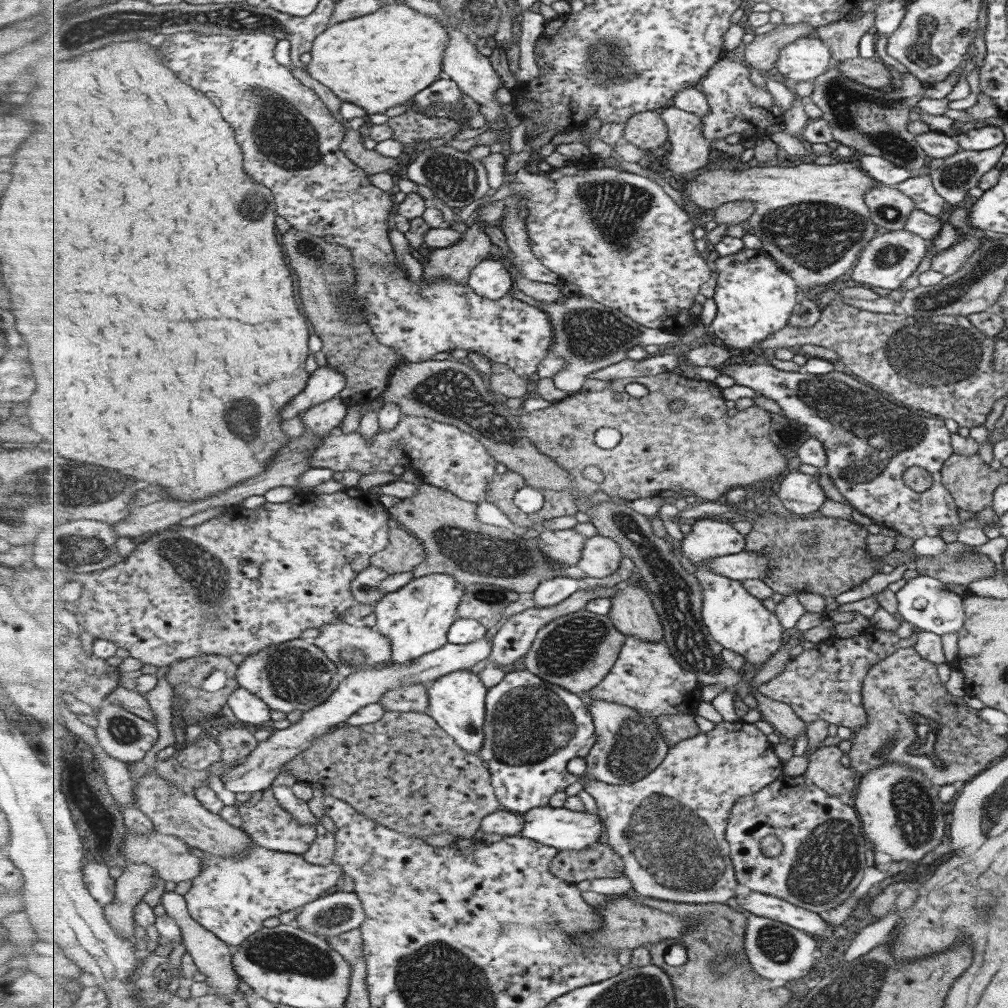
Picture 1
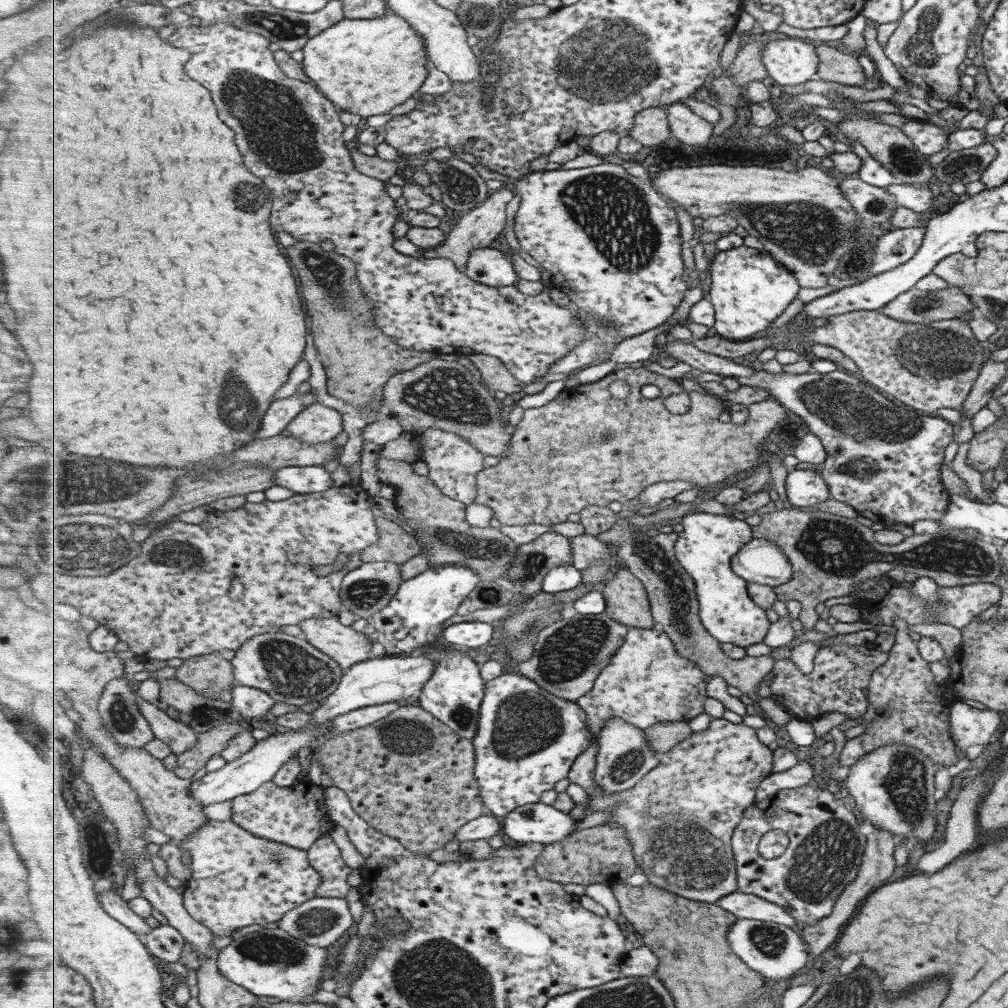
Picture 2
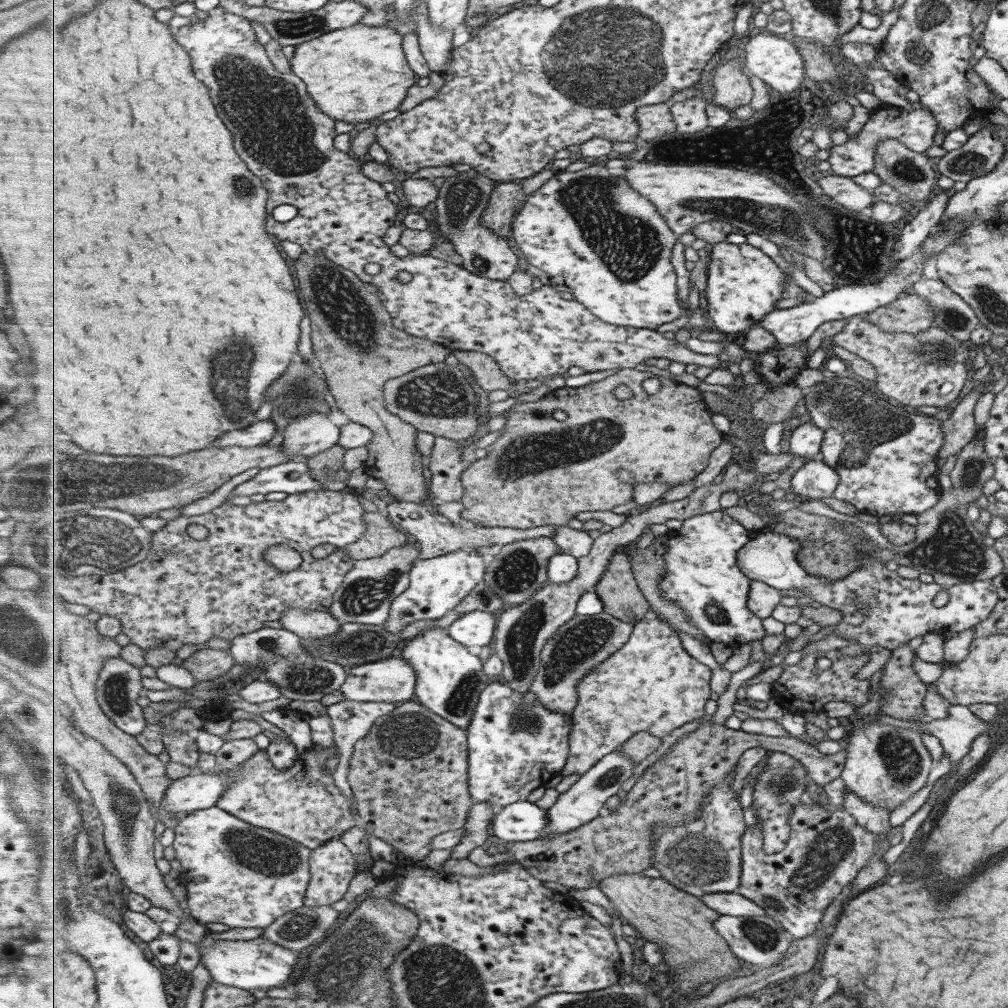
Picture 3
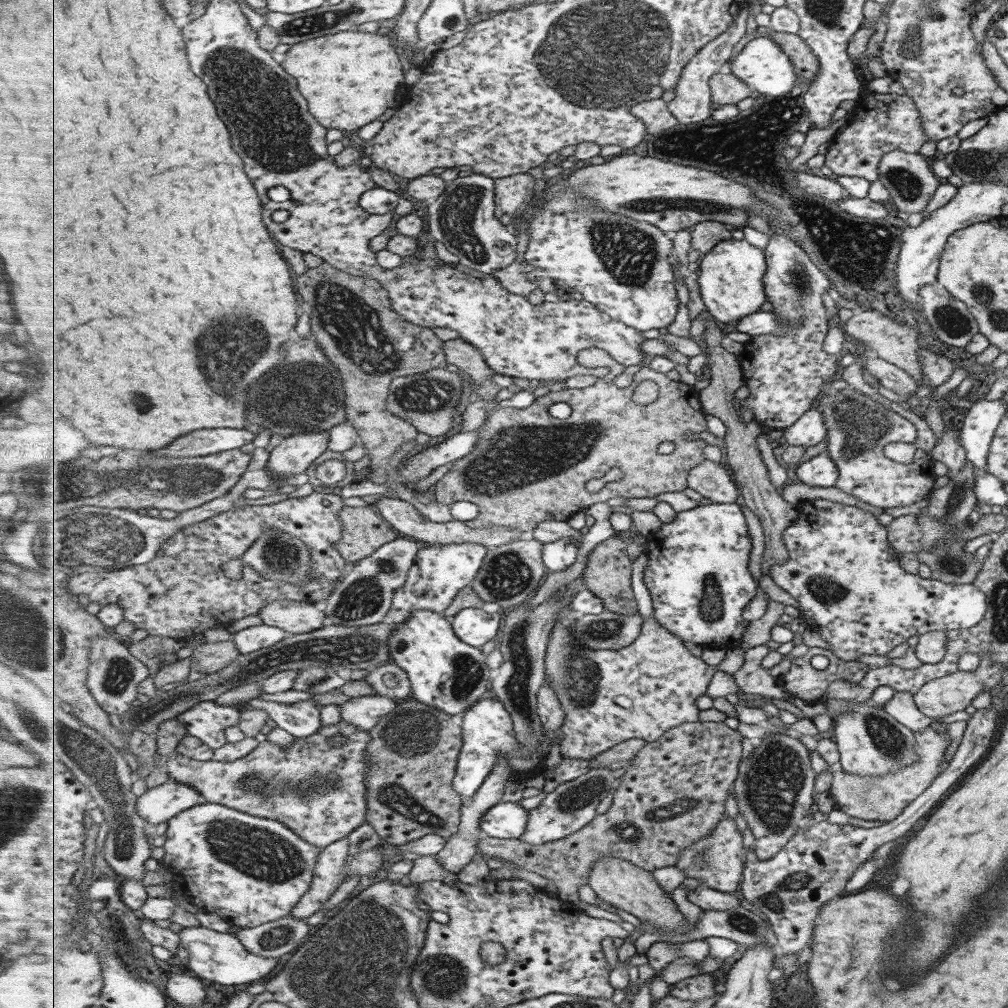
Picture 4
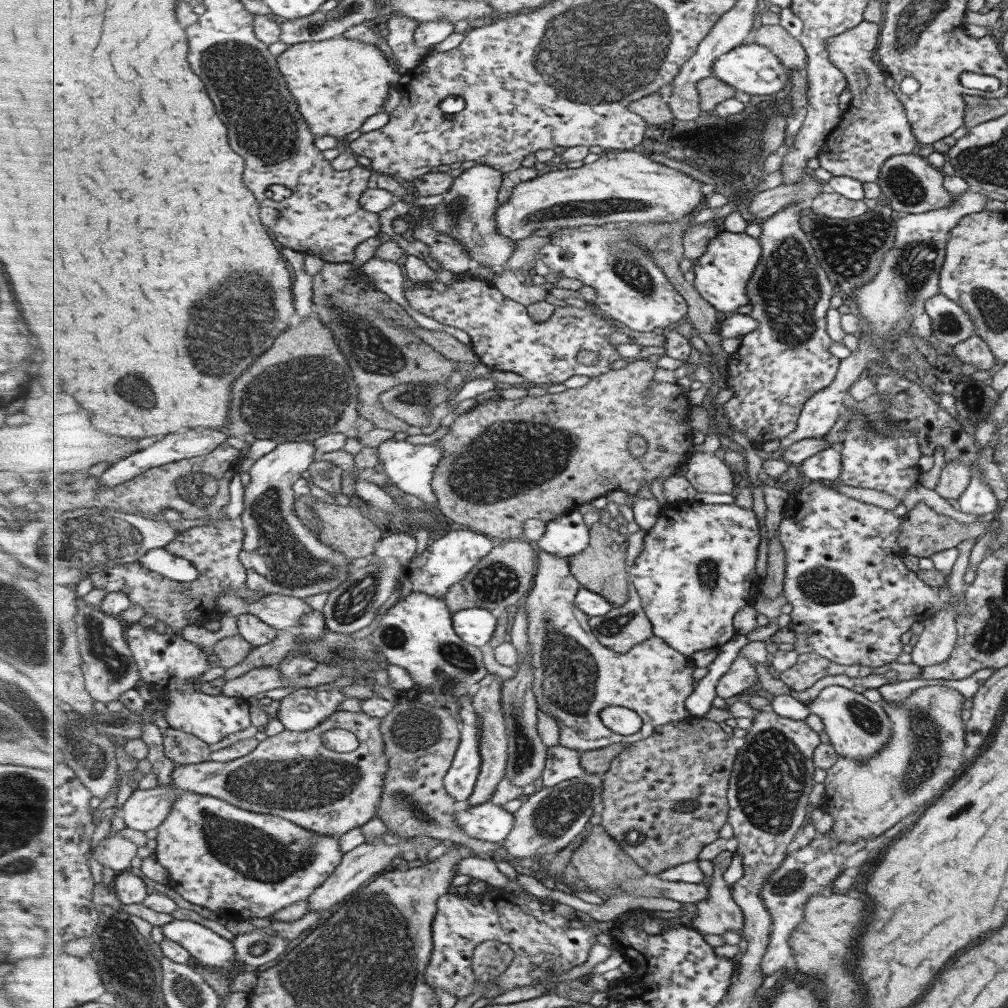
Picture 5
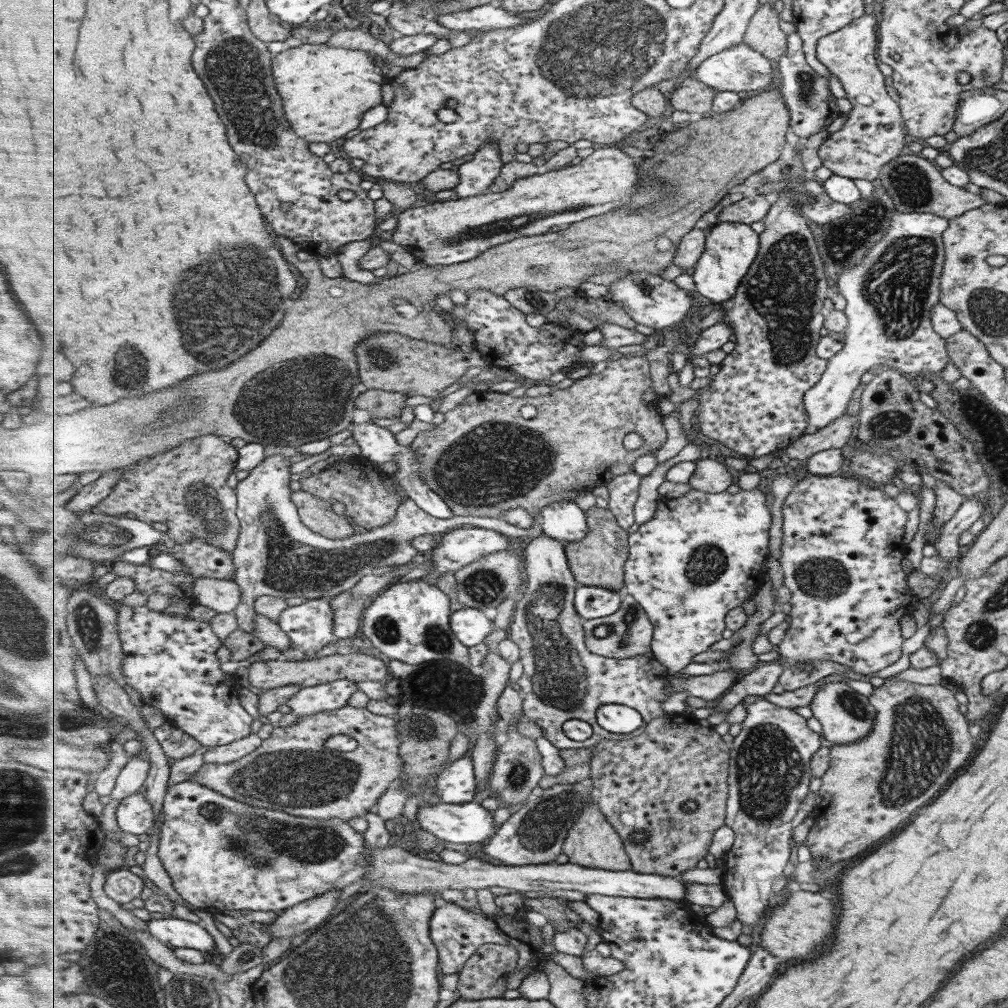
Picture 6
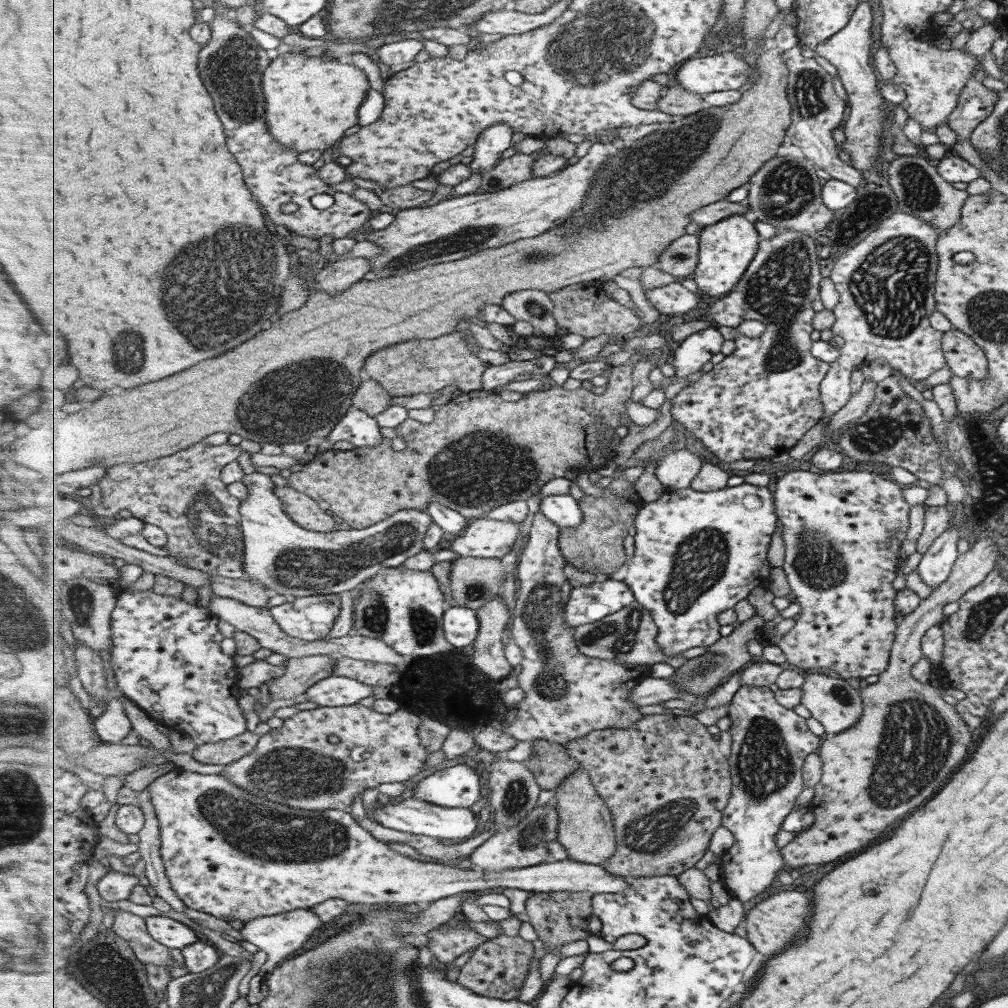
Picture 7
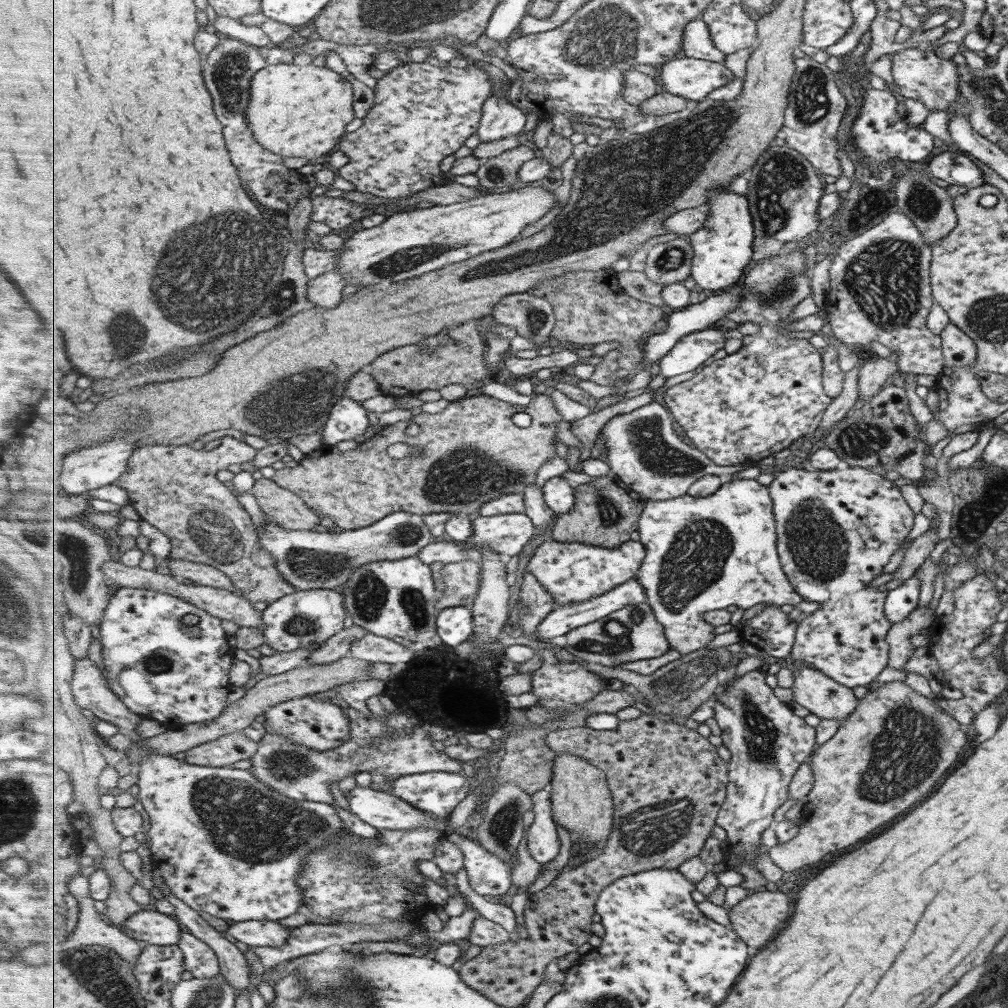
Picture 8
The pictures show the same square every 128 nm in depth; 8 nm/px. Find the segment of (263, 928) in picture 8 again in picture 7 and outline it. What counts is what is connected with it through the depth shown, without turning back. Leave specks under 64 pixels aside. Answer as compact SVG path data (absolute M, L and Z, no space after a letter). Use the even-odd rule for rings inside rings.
M300 908L299 910L279 915L259 917L242 923L238 927L244 940L252 942L267 954L268 959L259 970L261 975L267 976L287 962L288 960L285 956L289 956L295 950L299 950L310 939L313 932L324 926L323 924L324 922L316 915L314 910Z

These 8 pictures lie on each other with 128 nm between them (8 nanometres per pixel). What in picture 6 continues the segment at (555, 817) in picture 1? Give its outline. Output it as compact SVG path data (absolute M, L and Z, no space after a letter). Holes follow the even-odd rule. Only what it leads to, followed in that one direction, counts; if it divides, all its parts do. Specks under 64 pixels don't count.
M473 802L465 804L429 803L418 808L417 820L424 830L438 837L445 845L455 842L457 844L470 844L481 846L495 836L495 818L493 812L489 813L483 806Z

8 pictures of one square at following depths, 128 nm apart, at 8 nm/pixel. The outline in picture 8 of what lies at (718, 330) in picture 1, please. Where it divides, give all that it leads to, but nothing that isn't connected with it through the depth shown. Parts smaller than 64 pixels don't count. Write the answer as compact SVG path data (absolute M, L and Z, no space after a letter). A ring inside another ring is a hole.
M713 189L708 202L708 221L704 228L688 236L694 248L692 277L696 284L714 293L729 289L745 272L745 266L755 258L756 230L748 195Z

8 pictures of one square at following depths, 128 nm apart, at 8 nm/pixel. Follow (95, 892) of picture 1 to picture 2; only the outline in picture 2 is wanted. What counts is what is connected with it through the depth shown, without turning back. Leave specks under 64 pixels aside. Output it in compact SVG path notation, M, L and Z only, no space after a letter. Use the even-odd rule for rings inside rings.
M107 890L100 895L100 901L103 908L115 920L122 922L127 928L130 928L135 934L143 937L152 931L152 926L146 921L146 918L139 916L130 906L125 902L117 890Z

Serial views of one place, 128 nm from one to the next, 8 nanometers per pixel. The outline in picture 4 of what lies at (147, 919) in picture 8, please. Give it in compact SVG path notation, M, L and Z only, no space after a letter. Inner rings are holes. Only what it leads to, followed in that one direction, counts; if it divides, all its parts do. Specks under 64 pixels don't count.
M199 925L181 929L180 937L189 954L188 966L190 972L195 972L205 981L227 986L247 985L251 982L257 982L257 980L266 980L275 972L275 968L279 969L277 960L281 961L281 958L267 958L266 956L253 954L246 949L239 937L228 932L216 932Z

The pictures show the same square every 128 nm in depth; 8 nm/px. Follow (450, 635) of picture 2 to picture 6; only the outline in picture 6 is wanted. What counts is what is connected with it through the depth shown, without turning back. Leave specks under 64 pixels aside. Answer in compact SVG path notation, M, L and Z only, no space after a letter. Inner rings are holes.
M465 607L454 611L450 618L455 636L465 646L477 646L491 634L491 620L476 608Z

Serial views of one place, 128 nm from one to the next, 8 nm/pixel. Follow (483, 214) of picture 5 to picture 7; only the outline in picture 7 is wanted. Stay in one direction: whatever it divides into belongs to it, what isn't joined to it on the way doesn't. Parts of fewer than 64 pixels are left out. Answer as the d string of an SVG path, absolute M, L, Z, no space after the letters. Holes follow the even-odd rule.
M507 123L488 126L474 144L473 161L469 163L472 173L479 171L481 176L499 164L505 150L513 146L513 127Z

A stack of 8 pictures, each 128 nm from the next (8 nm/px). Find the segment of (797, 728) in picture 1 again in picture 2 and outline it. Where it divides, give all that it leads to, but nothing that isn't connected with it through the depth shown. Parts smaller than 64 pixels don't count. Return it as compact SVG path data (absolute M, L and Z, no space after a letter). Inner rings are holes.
M625 517L616 521L609 530L597 536L605 543L613 544L617 556L621 558L637 578L642 579L650 595L654 619L662 625L662 629L674 640L676 649L683 657L695 661L709 678L719 675L731 686L741 690L743 694L751 697L761 706L761 713L769 716L778 726L786 726L789 719L795 718L792 712L773 698L766 698L758 694L760 682L774 670L775 659L770 655L742 659L729 658L721 650L721 641L717 640L702 623L700 606L697 598L695 579L679 563L676 554L676 542L680 533L659 533L649 536L646 528L639 528L630 524L630 519Z

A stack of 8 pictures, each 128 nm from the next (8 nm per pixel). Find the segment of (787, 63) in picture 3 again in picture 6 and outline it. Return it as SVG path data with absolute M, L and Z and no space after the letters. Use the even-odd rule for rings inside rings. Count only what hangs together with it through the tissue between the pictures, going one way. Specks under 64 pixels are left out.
M745 42L704 60L697 68L697 76L694 78L707 86L712 86L717 91L748 92L749 94L763 92L781 80L776 62Z

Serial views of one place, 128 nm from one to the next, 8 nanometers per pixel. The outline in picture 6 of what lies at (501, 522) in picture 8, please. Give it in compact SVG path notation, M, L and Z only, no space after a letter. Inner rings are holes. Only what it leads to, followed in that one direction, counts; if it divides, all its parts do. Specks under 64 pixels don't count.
M473 526L459 527L440 539L437 549L426 560L434 562L433 569L419 579L435 586L441 574L449 570L456 574L465 565L474 564L481 557L505 551L510 547L511 541L511 538L495 530Z

